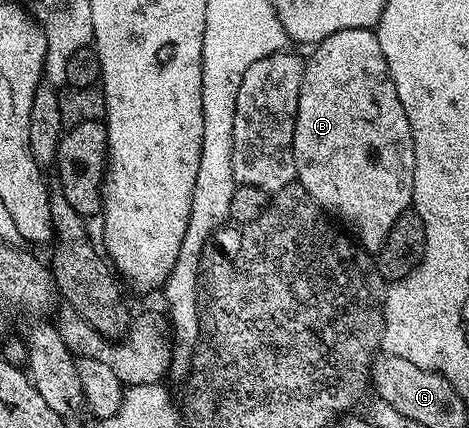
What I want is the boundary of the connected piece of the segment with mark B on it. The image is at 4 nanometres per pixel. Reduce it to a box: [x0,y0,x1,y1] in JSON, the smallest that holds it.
[295,28,415,254]

